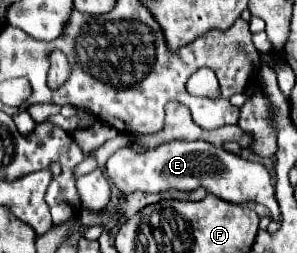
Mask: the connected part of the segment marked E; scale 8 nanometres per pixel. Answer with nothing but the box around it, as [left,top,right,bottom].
[105,140,281,220]

